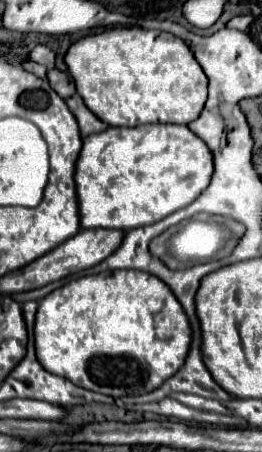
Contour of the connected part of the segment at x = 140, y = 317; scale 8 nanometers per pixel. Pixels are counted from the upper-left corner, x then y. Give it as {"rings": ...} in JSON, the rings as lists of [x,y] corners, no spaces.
{"rings":[[[145,271],[85,275],[39,301],[33,325],[37,361],[77,387],[125,397],[149,393],[185,363],[191,329],[169,287]]]}

